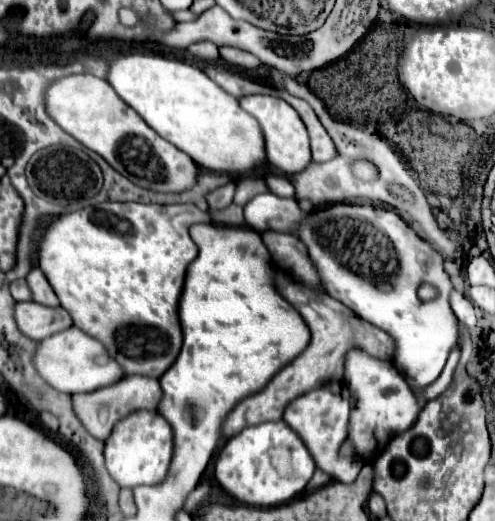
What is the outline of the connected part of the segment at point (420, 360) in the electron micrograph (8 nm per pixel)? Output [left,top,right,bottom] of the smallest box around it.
[244,191,460,409]

